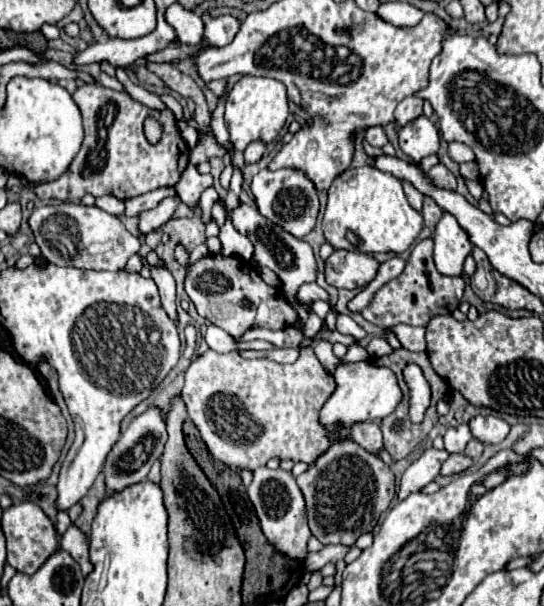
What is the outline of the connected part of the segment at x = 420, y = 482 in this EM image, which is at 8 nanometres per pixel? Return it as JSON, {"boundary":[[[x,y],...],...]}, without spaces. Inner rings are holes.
{"boundary":[[[426,449],[414,463],[410,463],[410,467],[404,471],[402,479],[400,479],[400,491],[398,491],[398,499],[408,497],[408,493],[414,491],[422,491],[430,481],[434,481],[440,473],[442,463],[448,459],[448,453],[444,449]]]}

